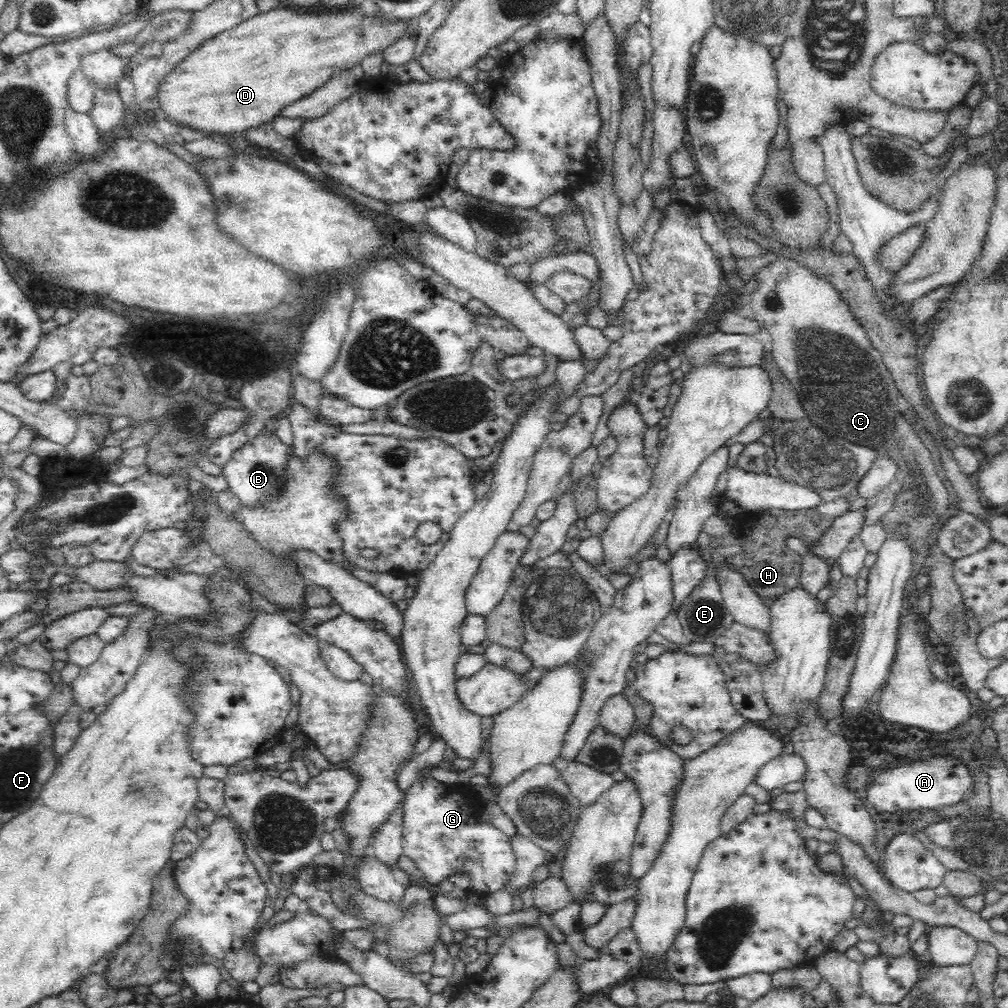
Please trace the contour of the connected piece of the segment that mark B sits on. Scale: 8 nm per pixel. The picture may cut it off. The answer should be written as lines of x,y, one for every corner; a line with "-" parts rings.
258,435
248,444
244,444
232,460
222,467
223,476
228,481
229,490
246,508
256,508
260,504
268,504
272,498
278,498
286,484
288,484
288,460
290,460
290,446
282,443
275,435
264,437

